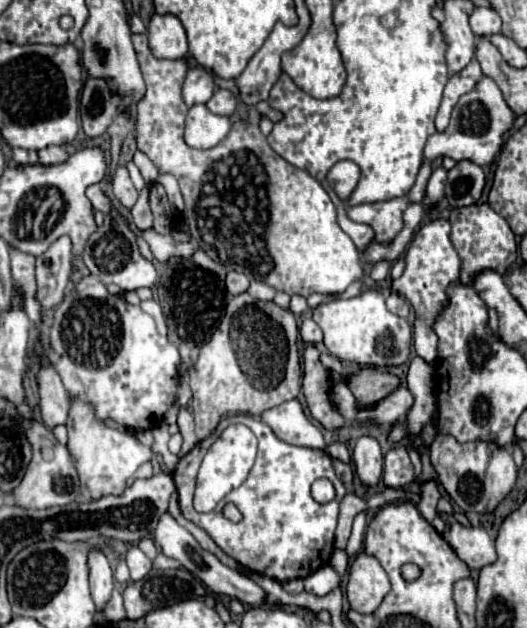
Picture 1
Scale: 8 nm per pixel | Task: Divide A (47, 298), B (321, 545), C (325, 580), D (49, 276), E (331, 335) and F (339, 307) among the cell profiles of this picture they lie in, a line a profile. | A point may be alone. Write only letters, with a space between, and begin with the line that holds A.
A D
B
C
E F

